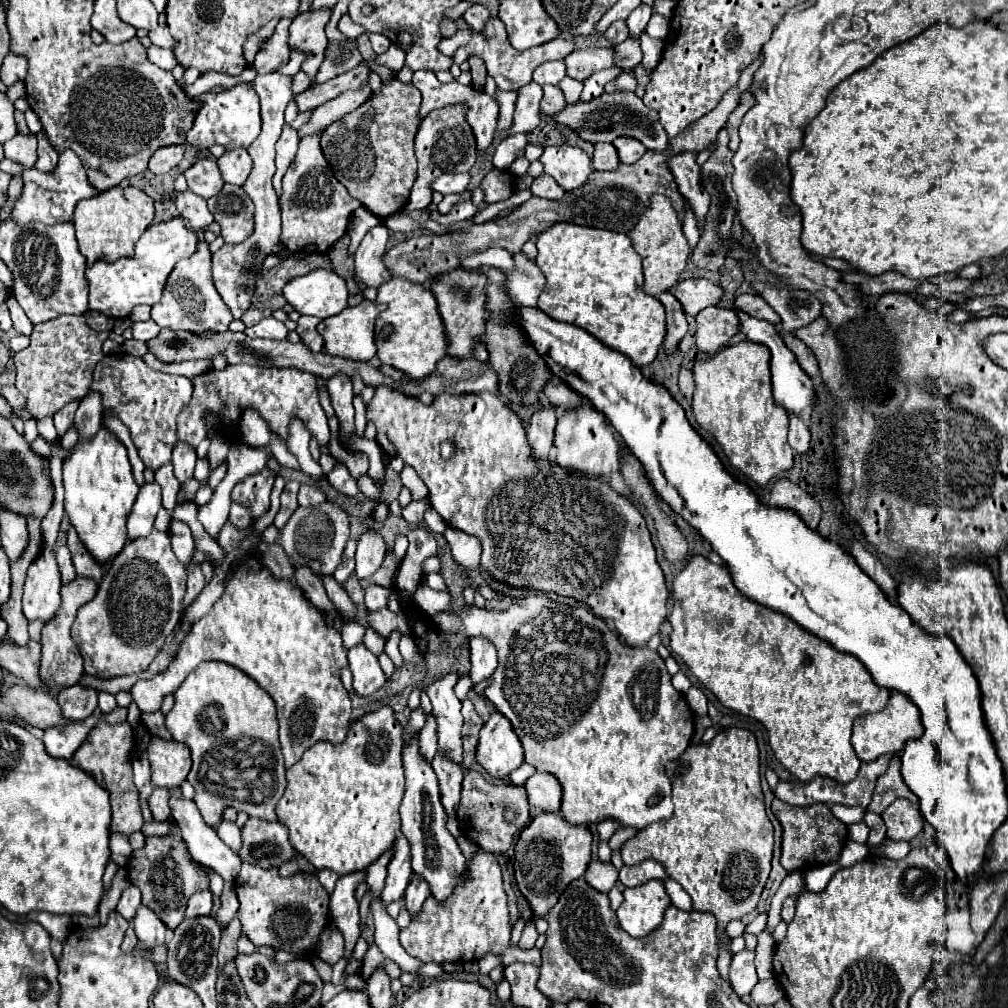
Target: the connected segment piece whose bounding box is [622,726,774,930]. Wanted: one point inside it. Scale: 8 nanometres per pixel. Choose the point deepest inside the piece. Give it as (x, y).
(719, 846)

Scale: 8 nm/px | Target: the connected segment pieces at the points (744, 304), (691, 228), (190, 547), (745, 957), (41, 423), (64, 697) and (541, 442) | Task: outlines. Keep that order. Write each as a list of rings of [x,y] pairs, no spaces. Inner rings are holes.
[[[740,294],[736,300],[734,300],[734,308],[754,316],[754,318],[760,318],[760,320],[766,320],[770,324],[780,324],[780,316],[776,316],[776,312],[768,306],[768,302],[758,296],[758,294]]]
[[[686,203],[686,209],[688,211],[686,211],[684,215],[682,230],[686,236],[686,239],[688,240],[690,248],[695,248],[700,237],[698,232],[698,221],[695,219],[695,214],[692,211],[689,203]]]
[[[172,520],[172,524],[170,524],[170,538],[172,538],[172,548],[174,548],[176,558],[182,564],[188,564],[190,556],[194,552],[194,540],[192,540],[190,528],[184,522],[180,522],[180,520]]]
[[[744,948],[742,952],[734,954],[734,958],[732,958],[732,964],[730,964],[730,982],[732,982],[732,988],[734,988],[734,992],[738,996],[750,994],[750,990],[758,982],[756,966],[754,966],[754,956],[756,956],[756,950]]]
[[[46,416],[46,418],[38,420],[38,432],[40,432],[40,436],[44,436],[50,442],[54,442],[58,438],[58,432],[54,432],[54,420],[52,420],[52,416]]]
[[[74,684],[74,686],[58,692],[58,704],[66,718],[84,720],[94,712],[94,708],[98,704],[98,692],[94,688]]]
[[[554,408],[538,410],[526,424],[526,438],[532,448],[534,458],[548,458],[554,446],[554,428],[556,428]]]

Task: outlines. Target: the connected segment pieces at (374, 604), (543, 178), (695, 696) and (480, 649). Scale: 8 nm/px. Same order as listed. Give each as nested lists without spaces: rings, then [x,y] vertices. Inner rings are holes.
[[[370,584],[366,588],[366,606],[370,610],[382,610],[382,608],[386,608],[392,592],[394,592],[392,588],[386,588],[386,586],[380,586],[380,584]]]
[[[540,174],[540,176],[532,182],[530,190],[532,190],[534,196],[544,196],[544,198],[554,198],[554,200],[566,194],[566,190],[562,190],[562,186],[558,186],[548,174]]]
[[[692,686],[692,688],[684,694],[684,698],[686,698],[688,706],[692,708],[692,712],[694,712],[696,716],[706,716],[706,714],[708,714],[708,698],[704,696],[704,692],[702,692],[700,688]]]
[[[476,636],[470,638],[470,678],[472,684],[480,684],[488,680],[494,674],[494,668],[498,668],[498,656],[496,648],[490,640]]]

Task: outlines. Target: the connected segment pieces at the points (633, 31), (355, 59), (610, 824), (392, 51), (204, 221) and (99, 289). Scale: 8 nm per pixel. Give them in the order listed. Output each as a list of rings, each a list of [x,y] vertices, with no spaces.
[[[640,4],[636,10],[632,10],[632,14],[626,20],[628,30],[630,30],[630,36],[636,36],[638,38],[642,34],[642,30],[646,28],[650,16],[652,16],[652,8],[648,4]]]
[[[348,38],[346,42],[330,42],[316,80],[318,82],[332,80],[338,74],[354,70],[360,62],[362,62],[362,56],[356,50],[356,42],[352,38]]]
[[[606,819],[597,825],[599,843],[609,840],[616,830],[620,828],[617,821]]]
[[[392,44],[392,46],[388,48],[388,52],[378,54],[372,62],[364,62],[364,64],[380,64],[380,66],[388,66],[390,70],[398,72],[398,70],[404,66],[404,52],[402,52],[396,44]]]
[[[190,190],[176,192],[176,208],[190,226],[210,226],[214,222],[214,216],[208,210],[206,200],[194,196],[194,192]]]
[[[174,218],[162,224],[152,224],[136,244],[136,254],[130,258],[120,258],[116,262],[98,260],[86,268],[86,278],[90,284],[90,310],[102,312],[110,318],[126,318],[132,308],[138,304],[156,304],[162,296],[162,288],[166,284],[168,274],[174,264],[190,256],[196,250],[198,238],[192,230],[186,228],[182,218]]]

